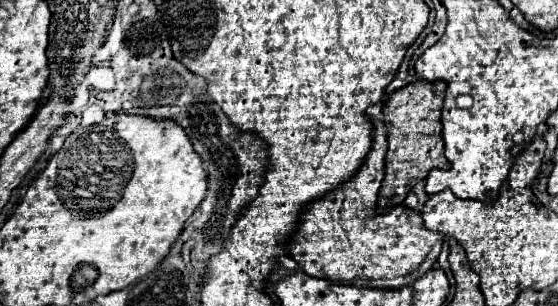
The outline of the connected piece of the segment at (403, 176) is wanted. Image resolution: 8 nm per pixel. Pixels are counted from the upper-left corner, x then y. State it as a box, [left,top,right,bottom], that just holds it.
[378,79,450,213]

